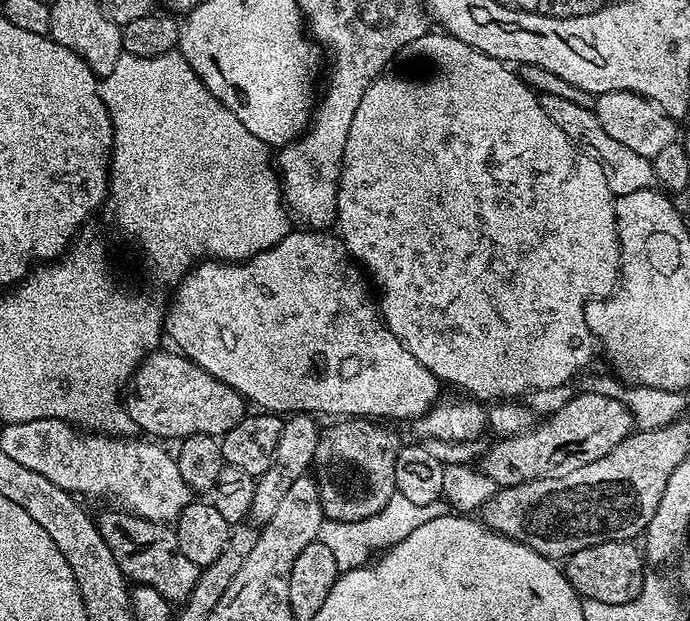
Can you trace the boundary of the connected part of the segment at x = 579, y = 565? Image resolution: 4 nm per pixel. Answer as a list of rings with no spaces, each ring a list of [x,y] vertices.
[[[631,540],[598,542],[598,546],[586,546],[563,561],[562,571],[576,595],[584,600],[597,600],[621,604],[630,602],[644,589],[646,560],[641,549]]]

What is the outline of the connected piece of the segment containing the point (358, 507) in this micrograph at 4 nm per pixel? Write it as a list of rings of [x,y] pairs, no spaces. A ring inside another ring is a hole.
[[[344,418],[325,427],[314,450],[314,476],[320,485],[325,520],[358,522],[370,518],[396,493],[394,462],[402,447],[391,427],[372,418]]]

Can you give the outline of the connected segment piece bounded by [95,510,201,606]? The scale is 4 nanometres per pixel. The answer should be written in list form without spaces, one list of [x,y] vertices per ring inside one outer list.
[[[127,510],[115,511],[104,512],[101,516],[97,515],[95,522],[97,530],[102,534],[102,542],[110,546],[110,554],[114,554],[114,562],[118,562],[118,570],[122,570],[125,580],[133,585],[153,588],[162,598],[166,598],[169,604],[179,605],[188,597],[190,590],[194,590],[194,582],[198,582],[201,569],[194,562],[190,562],[186,554],[182,554],[178,546],[175,527],[159,520],[147,520],[141,516],[133,516]]]

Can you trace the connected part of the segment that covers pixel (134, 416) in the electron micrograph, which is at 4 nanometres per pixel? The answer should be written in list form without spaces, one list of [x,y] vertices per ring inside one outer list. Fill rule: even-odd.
[[[164,351],[148,353],[130,381],[126,411],[133,425],[144,431],[141,433],[161,441],[173,442],[185,440],[194,434],[219,438],[246,415],[245,409],[235,404],[235,399],[220,400],[220,396],[229,395],[230,389],[227,386],[218,383],[209,372],[199,368],[179,351]]]

